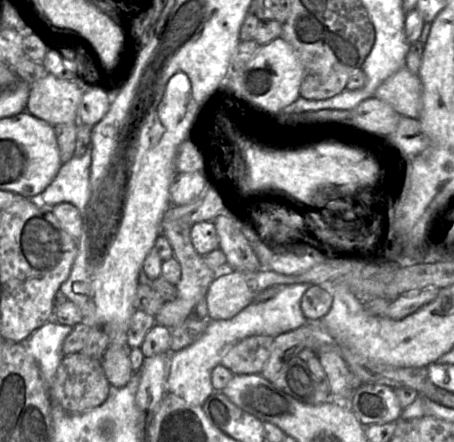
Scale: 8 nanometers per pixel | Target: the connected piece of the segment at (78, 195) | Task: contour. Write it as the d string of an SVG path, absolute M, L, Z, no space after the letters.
M91 147L84 155L62 164L50 185L39 195L38 201L47 207L62 202L75 205L84 214L90 198Z

